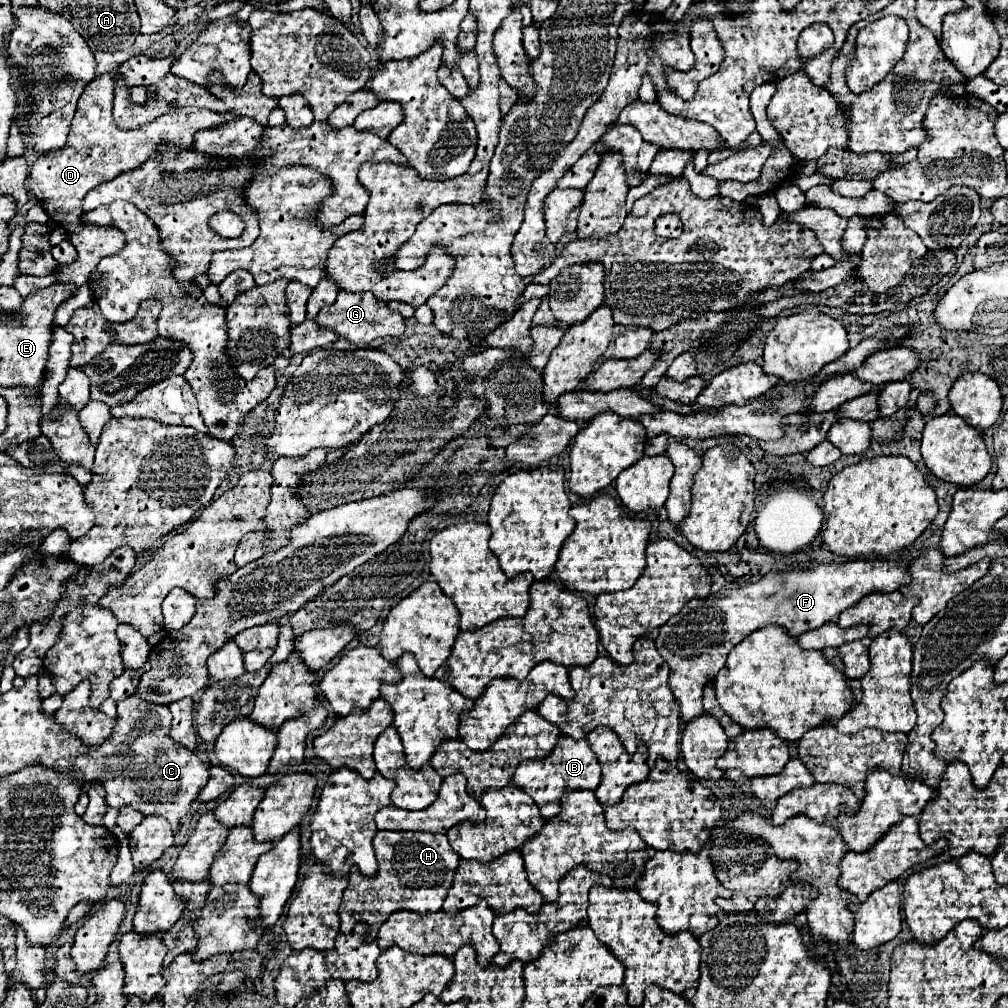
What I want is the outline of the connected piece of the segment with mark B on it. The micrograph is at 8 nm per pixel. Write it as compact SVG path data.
M565 734L559 736L559 742L551 750L549 758L521 762L513 776L513 784L523 788L535 800L543 818L553 818L555 814L559 814L559 800L565 790L583 790L583 788L595 790L599 782L601 782L599 762L591 746L587 746L587 740L585 738L573 740L571 736L565 736Z

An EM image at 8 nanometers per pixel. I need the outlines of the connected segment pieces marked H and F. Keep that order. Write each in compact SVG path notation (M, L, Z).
M379 830L373 838L377 854L377 874L363 876L359 870L351 870L349 886L343 892L341 902L341 932L351 932L357 922L369 924L369 936L377 938L377 930L397 910L413 910L419 914L437 912L443 906L447 890L453 882L459 856L451 850L445 834L423 832L397 832Z
M855 560L845 564L817 566L813 570L769 572L753 584L721 590L717 594L709 594L707 598L693 598L679 614L671 616L659 628L659 636L655 640L659 654L671 670L669 688L679 702L683 720L691 722L703 714L703 686L711 682L725 666L731 648L751 632L767 624L777 624L787 628L789 634L799 636L807 630L823 626L829 620L837 620L841 610L847 610L847 606L853 606L853 602L861 600L863 596L877 590L895 592L909 580L911 576L907 574L907 564Z

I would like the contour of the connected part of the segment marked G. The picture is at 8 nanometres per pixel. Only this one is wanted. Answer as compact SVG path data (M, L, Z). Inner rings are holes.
M339 290L337 300L331 306L325 306L323 310L319 310L315 320L319 328L331 330L339 334L339 338L345 338L347 342L353 342L359 346L367 346L375 338L385 338L385 336L399 338L405 334L405 318L397 310L389 308L387 302L379 302L373 294L367 294L367 292L347 294L347 290Z

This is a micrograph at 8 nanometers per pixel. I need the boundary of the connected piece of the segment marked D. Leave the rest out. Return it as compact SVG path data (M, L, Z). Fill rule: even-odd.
M111 74L97 76L91 86L81 94L75 118L71 122L71 132L67 144L51 154L41 154L29 174L29 186L41 206L47 210L49 218L65 230L71 238L71 244L77 250L77 258L71 264L59 264L55 272L55 284L81 286L89 280L95 266L105 256L115 256L123 248L123 232L115 226L91 226L83 222L83 198L89 190L99 184L113 180L115 176L139 168L143 162L153 158L161 146L177 146L179 150L189 150L193 136L199 130L217 128L223 124L223 116L211 110L199 108L179 108L169 110L161 118L137 128L137 130L119 130L113 122L113 88L115 82Z

